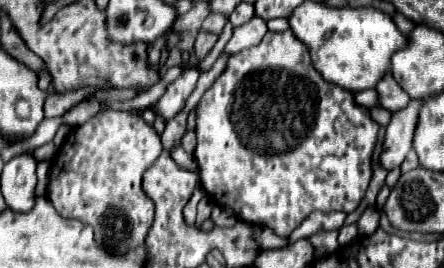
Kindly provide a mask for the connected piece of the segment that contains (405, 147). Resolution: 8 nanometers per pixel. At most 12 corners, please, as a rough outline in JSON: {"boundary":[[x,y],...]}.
{"boundary":[[423,100],[393,112],[381,164],[401,166],[419,120]]}

